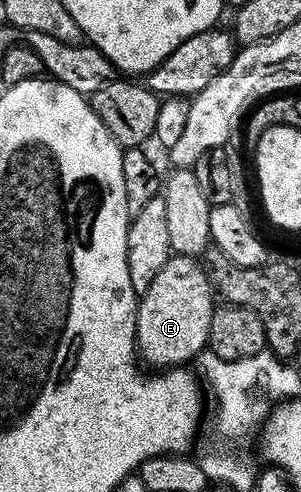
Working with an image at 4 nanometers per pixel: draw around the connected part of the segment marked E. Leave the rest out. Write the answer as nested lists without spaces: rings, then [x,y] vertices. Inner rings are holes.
[[[174,254],[138,299],[134,344],[139,359],[150,368],[182,368],[190,364],[201,350],[207,349],[215,309],[216,295],[205,265],[187,254]]]

